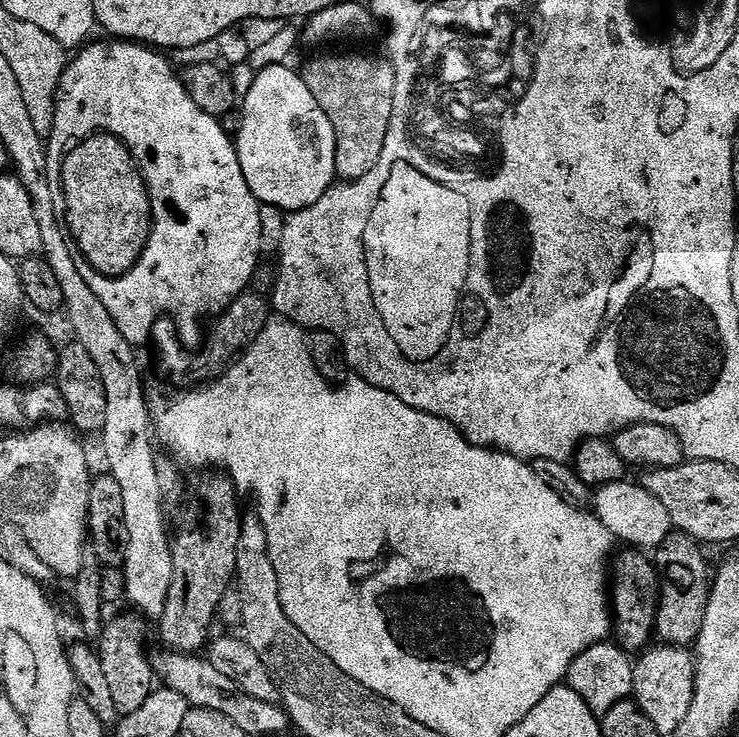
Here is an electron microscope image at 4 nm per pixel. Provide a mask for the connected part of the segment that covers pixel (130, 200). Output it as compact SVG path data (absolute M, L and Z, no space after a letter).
M89 134L65 155L64 169L58 176L64 179L62 204L68 207L66 235L74 260L104 264L104 268L108 264L124 264L130 270L142 252L148 254L154 238L150 234L154 230L152 220L157 215L146 175L134 147L117 136Z

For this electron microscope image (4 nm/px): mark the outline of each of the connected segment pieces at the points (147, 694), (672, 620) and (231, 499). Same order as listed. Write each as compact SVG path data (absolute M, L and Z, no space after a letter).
M131 615L120 616L117 620L109 619L98 637L102 670L110 682L110 698L114 698L114 706L118 706L121 716L129 716L134 714L134 710L146 706L146 698L150 698L154 691L152 662L149 653L144 653L145 621L139 615Z
M673 532L655 551L654 564L659 577L655 637L669 647L691 647L701 633L711 588L710 568L703 547L691 536Z
M208 470L201 476L204 477L196 488L196 497L189 502L180 520L180 529L174 532L174 574L170 578L166 610L158 617L159 643L176 652L193 654L199 653L209 643L208 631L220 612L224 595L227 592L229 595L233 587L238 562L238 538L242 534L242 511L236 501L238 489L232 477L223 470Z

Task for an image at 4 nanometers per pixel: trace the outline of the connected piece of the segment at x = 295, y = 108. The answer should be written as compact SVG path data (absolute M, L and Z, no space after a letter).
M283 63L257 71L250 94L242 98L242 130L234 137L238 162L254 198L261 205L284 208L285 213L314 206L314 202L322 199L337 179L334 126L330 118L326 118L322 106L314 102L314 94L310 94L310 86L306 86L303 75L290 67Z

